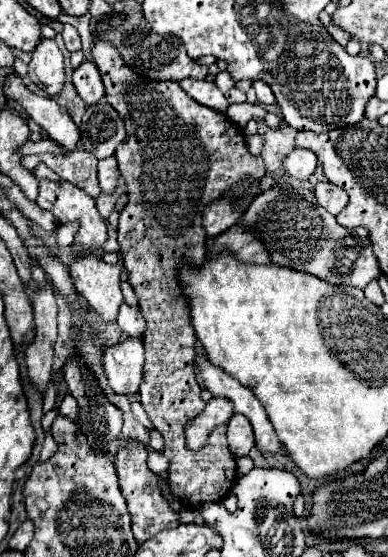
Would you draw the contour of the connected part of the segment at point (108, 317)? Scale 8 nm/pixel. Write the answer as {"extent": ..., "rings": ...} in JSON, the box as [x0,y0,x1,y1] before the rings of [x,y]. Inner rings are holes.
{"extent":[70,255,124,321],"rings":[[[78,255],[70,263],[70,277],[76,291],[104,321],[114,321],[124,301],[120,291],[120,269],[122,263],[110,265],[94,255]]]}

